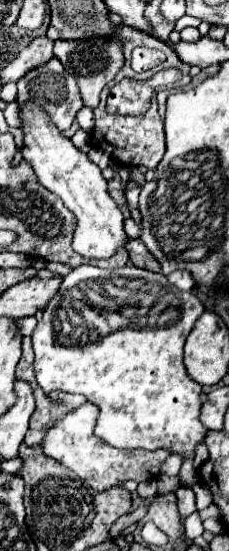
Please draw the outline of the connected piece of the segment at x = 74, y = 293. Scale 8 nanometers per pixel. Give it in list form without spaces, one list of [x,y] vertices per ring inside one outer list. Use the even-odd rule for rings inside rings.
[[[80,265],[72,269],[56,297],[48,303],[44,317],[38,321],[34,343],[34,373],[38,385],[50,393],[54,389],[68,393],[82,393],[90,403],[100,407],[96,423],[96,435],[118,449],[160,449],[166,447],[172,453],[184,455],[186,461],[180,469],[180,481],[186,487],[194,485],[194,447],[204,439],[206,427],[200,423],[200,393],[202,385],[196,385],[188,377],[182,347],[192,331],[196,319],[204,313],[204,303],[196,293],[182,293],[168,285],[166,275],[124,265],[122,269],[100,269],[92,265]],[[140,283],[166,283],[166,289],[178,297],[180,319],[166,327],[142,327],[142,329],[116,329],[108,335],[98,335],[98,323],[88,319],[90,315],[106,315],[108,307],[94,307],[94,299],[132,299],[138,293]],[[74,311],[82,317],[82,325],[74,325]]]

